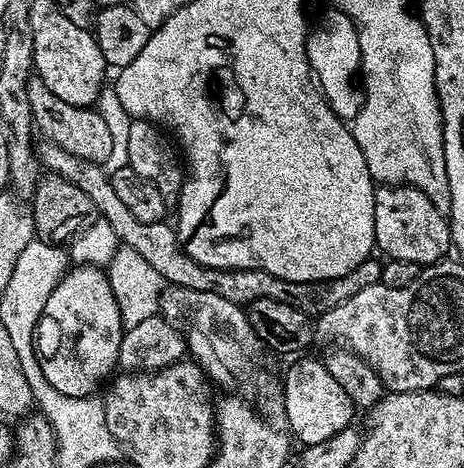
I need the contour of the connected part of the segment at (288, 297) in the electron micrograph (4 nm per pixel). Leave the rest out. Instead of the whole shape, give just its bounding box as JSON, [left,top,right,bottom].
[86,173,381,319]

